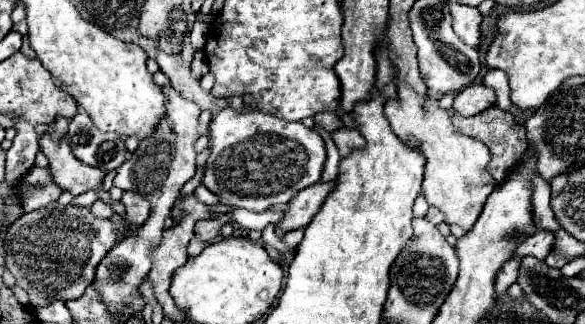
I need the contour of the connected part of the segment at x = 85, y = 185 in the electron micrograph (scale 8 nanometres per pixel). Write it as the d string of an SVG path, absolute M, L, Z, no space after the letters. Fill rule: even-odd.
M44 134L40 138L40 150L50 160L52 180L58 186L62 186L62 190L70 192L72 196L94 190L98 194L98 200L110 204L116 214L124 214L124 204L114 202L110 198L110 194L102 190L102 180L104 180L106 174L100 168L90 168L90 166L82 164L80 160L76 160L66 140L56 142L48 134Z

